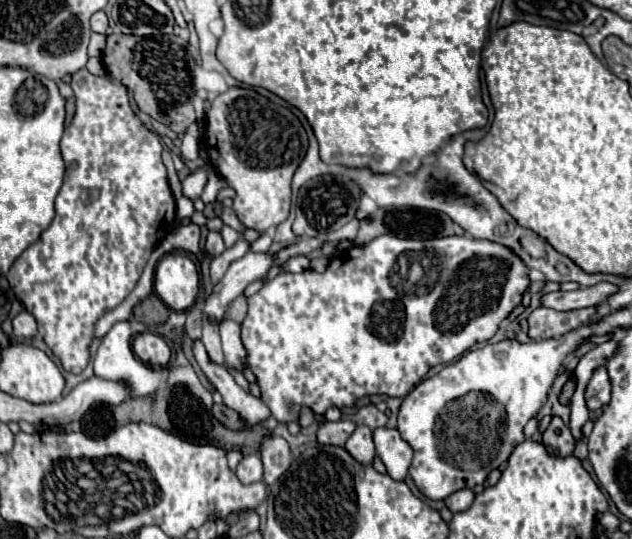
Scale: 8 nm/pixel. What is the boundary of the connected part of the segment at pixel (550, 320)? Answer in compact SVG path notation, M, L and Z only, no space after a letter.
M538 307L530 313L530 339L552 339L560 337L568 331L578 329L584 321L590 321L590 317L596 313L596 307L584 307L578 311L554 311L548 307Z

